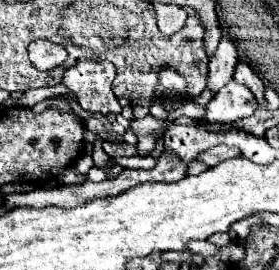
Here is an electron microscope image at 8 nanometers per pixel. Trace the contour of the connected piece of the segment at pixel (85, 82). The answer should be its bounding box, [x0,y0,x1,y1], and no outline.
[63,58,122,114]

